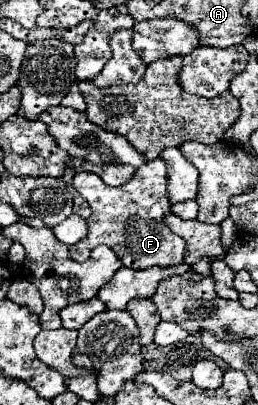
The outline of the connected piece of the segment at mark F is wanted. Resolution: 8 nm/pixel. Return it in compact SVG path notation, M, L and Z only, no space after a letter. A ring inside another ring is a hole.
M161 156L143 164L131 180L117 188L107 186L89 172L77 172L77 176L73 178L73 188L89 202L93 210L91 218L87 220L89 232L85 240L69 246L69 256L75 262L85 262L89 252L99 244L109 246L127 268L135 270L183 262L185 240L175 236L163 224L163 216L171 212L171 202L167 198L167 174Z

